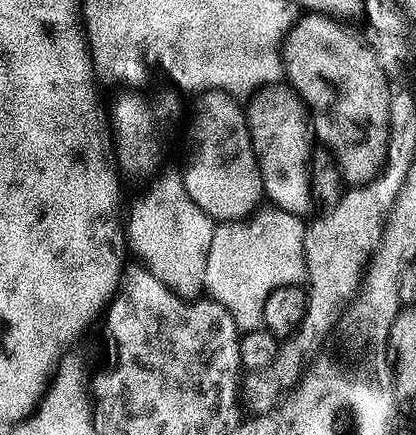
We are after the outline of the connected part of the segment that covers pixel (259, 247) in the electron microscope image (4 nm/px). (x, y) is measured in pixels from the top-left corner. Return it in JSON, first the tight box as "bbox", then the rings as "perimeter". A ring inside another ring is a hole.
{"bbox":[205,205,307,332],"perimeter":[[[271,205],[258,213],[234,223],[219,223],[213,233],[213,245],[209,245],[209,261],[205,265],[205,291],[225,309],[239,326],[240,332],[260,330],[265,309],[265,297],[278,287],[299,285],[307,278],[303,256],[304,220],[288,211],[280,211]]]}

